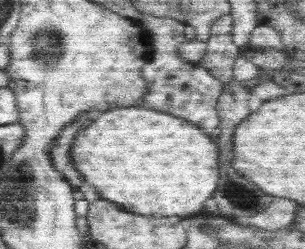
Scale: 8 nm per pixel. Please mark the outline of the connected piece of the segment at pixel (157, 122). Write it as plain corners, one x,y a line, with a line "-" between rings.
135,106
109,109
80,131
71,147
73,167
81,173
86,183
91,183
99,191
103,199
109,199
125,211
145,216
181,220
205,212
203,203
215,193
219,181
219,147
211,141
211,137
201,133
206,130
169,113

